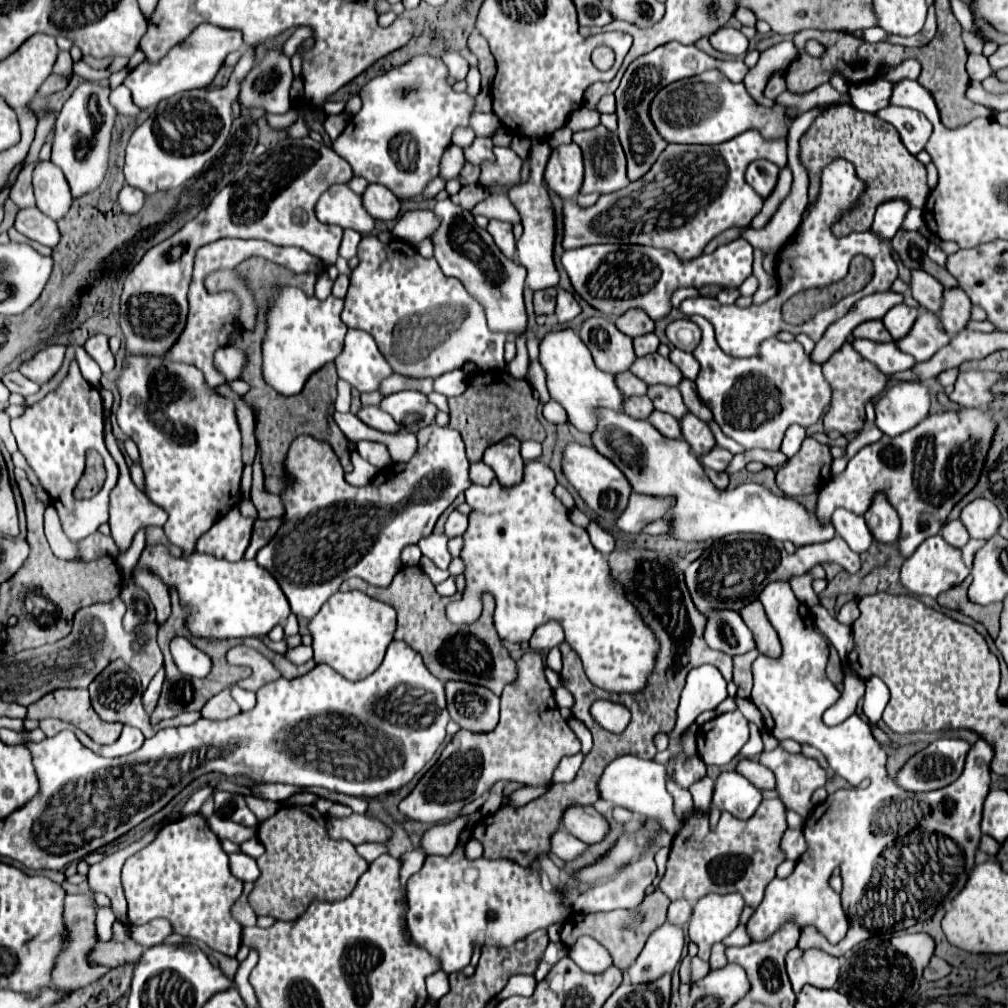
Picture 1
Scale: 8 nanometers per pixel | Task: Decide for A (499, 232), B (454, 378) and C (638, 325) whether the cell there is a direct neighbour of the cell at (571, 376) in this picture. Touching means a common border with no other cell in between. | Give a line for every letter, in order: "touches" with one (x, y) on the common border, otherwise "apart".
A: apart
B: apart
C: apart

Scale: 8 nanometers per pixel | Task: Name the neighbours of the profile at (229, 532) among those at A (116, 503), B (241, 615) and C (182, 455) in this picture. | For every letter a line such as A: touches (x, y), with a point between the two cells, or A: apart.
A: apart
B: touches (218, 557)
C: touches (212, 526)

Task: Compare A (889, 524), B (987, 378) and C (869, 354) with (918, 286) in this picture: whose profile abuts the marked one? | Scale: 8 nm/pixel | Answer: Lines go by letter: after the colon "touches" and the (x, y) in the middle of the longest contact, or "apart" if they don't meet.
A: apart
B: apart
C: apart

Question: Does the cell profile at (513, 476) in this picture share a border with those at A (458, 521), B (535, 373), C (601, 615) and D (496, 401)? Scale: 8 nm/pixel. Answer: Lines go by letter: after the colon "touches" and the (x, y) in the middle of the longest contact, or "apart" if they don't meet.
A: apart
B: apart
C: touches (514, 484)
D: touches (499, 441)

